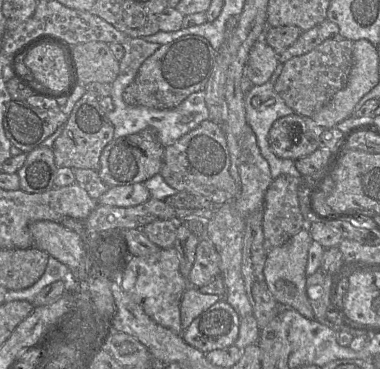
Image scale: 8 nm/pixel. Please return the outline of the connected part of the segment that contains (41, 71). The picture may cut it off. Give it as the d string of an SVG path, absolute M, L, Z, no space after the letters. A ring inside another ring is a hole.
M43 43L25 57L33 77L51 90L63 91L68 86L68 65L63 51L56 45Z

